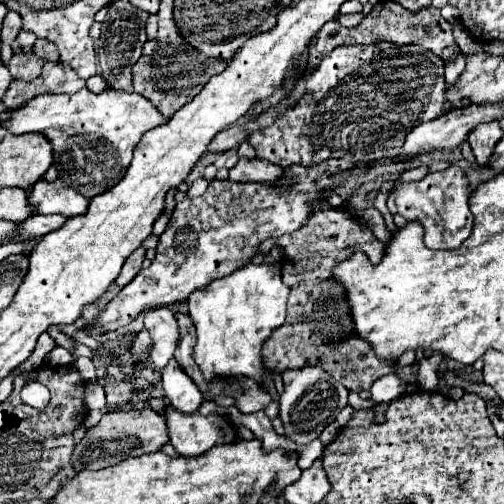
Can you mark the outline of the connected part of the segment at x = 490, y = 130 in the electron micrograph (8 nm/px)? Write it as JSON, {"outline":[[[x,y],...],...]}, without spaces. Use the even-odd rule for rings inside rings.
{"outline":[[[491,120],[487,124],[477,124],[469,132],[467,142],[473,148],[473,154],[475,154],[479,166],[483,166],[483,162],[487,162],[487,156],[491,156],[491,150],[495,148],[495,142],[499,142],[501,136],[503,136],[503,130],[499,126],[499,120]]]}

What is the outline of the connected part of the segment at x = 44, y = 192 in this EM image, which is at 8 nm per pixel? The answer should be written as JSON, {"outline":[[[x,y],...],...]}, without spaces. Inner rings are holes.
{"outline":[[[39,180],[29,194],[29,204],[35,214],[51,212],[71,218],[75,214],[83,214],[83,210],[87,210],[87,202],[87,198],[83,198],[69,186],[63,186],[59,180],[53,184],[49,184],[47,180]]]}

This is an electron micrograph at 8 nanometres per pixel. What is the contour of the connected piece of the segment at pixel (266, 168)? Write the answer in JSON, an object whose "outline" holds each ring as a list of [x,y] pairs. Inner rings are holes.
{"outline":[[[239,158],[239,162],[229,170],[229,180],[233,182],[275,182],[279,176],[281,168],[261,158]]]}

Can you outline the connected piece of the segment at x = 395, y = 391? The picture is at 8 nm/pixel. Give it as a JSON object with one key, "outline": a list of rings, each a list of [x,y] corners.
{"outline":[[[395,374],[381,376],[369,388],[369,394],[371,394],[373,402],[391,402],[391,400],[399,398],[403,392],[405,392],[405,384]]]}

